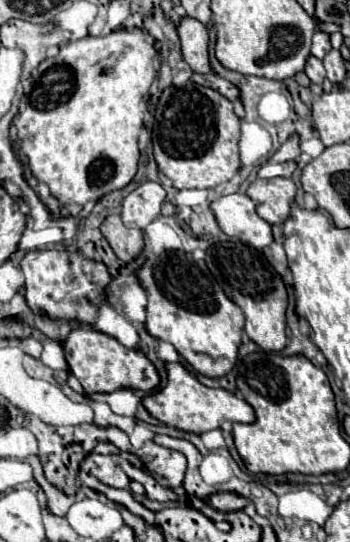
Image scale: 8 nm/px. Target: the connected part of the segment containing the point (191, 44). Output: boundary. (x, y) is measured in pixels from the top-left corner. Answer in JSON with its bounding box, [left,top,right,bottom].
[178,18,212,74]

